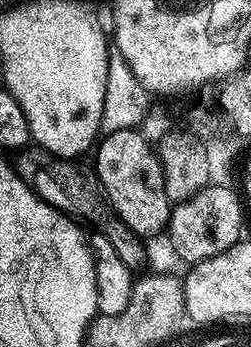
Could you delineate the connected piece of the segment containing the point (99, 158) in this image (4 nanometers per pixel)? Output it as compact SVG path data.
M129 128L128 130L116 130L107 132L97 141L96 151L93 153L94 164L93 171L98 173L98 180L102 184L106 197L110 199L110 204L116 210L128 227L143 238L151 238L157 232L165 233L170 222L170 209L172 202L164 190L164 170L158 161L158 153L155 145L150 144L141 136L138 128Z

